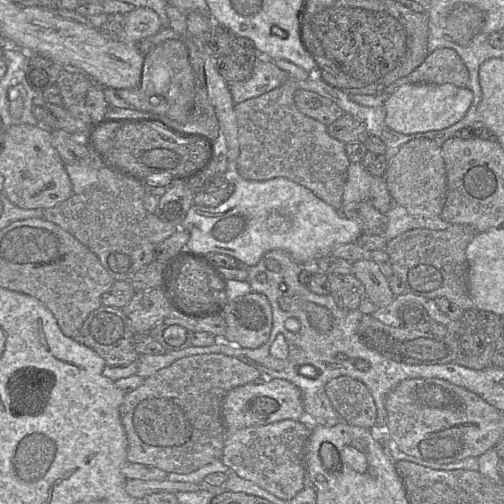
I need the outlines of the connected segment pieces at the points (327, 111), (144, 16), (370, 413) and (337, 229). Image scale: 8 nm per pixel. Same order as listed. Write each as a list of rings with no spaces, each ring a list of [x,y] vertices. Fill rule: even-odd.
[[[298,89],[294,94],[294,101],[303,114],[326,126],[329,126],[344,113],[332,100],[309,90]]]
[[[135,7],[125,15],[125,19],[123,39],[130,43],[138,43],[162,28],[159,15],[146,7]]]
[[[340,376],[330,380],[325,391],[333,408],[347,424],[370,429],[376,423],[375,402],[361,381]]]
[[[239,172],[236,174],[235,190],[226,201],[216,207],[194,204],[179,229],[185,229],[190,233],[187,249],[227,254],[238,259],[245,267],[256,265],[266,252],[274,249],[284,250],[298,263],[309,266],[315,260],[331,254],[335,246],[356,242],[362,234],[355,220],[343,216],[308,188],[285,177],[264,181],[247,180]]]

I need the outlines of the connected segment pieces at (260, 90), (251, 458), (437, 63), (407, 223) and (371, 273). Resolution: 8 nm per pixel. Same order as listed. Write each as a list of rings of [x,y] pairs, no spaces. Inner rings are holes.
[[[258,59],[252,76],[246,81],[228,83],[234,104],[258,97],[288,80],[287,72],[280,69],[272,59]]]
[[[287,419],[230,432],[225,439],[221,461],[241,478],[254,482],[276,497],[292,499],[304,487],[305,451],[311,428]]]
[[[451,48],[429,53],[423,63],[408,76],[388,86],[382,94],[390,95],[404,84],[453,84],[468,88],[469,71],[459,54]]]
[[[394,201],[392,207],[385,215],[388,218],[388,225],[383,236],[388,241],[411,229],[428,228],[431,230],[446,230],[452,225],[440,217],[412,216],[405,208],[394,203]]]
[[[358,260],[352,263],[352,273],[365,287],[365,295],[377,308],[387,307],[395,298],[387,277],[373,260]]]

